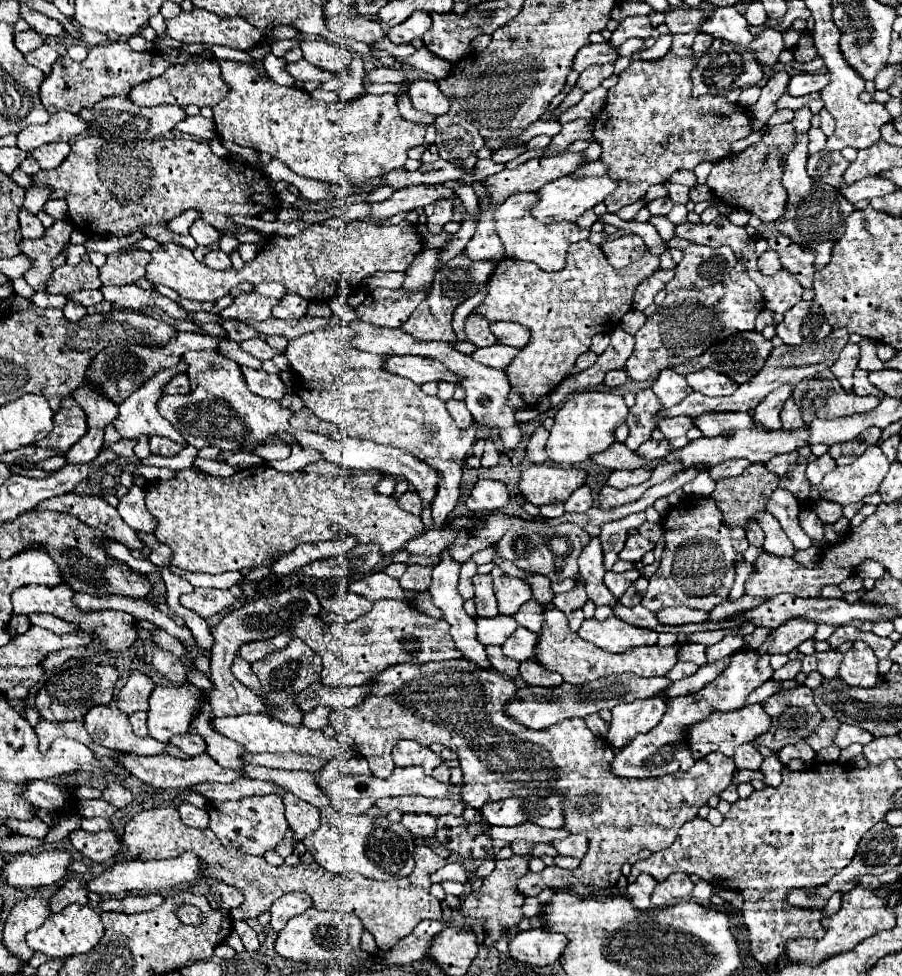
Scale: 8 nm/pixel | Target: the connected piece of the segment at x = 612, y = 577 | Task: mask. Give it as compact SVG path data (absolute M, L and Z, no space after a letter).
M630 569L626 573L614 573L614 571L608 571L606 577L604 577L604 583L606 587L616 595L616 597L622 597L622 593L640 577L640 573L636 569Z

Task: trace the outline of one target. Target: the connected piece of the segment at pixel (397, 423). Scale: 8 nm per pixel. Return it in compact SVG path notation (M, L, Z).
M330 325L288 341L284 355L296 377L294 393L322 421L336 427L326 437L340 441L342 445L364 441L366 461L372 461L372 443L378 443L410 451L426 465L438 469L442 483L438 483L438 495L432 503L432 519L436 529L446 529L452 521L450 513L460 497L462 463L464 455L470 453L470 447L476 441L478 423L474 421L468 429L460 429L450 417L444 401L424 395L420 385L410 379L388 373L384 369L386 359L382 355L358 351L352 345L352 337L354 331L350 327Z

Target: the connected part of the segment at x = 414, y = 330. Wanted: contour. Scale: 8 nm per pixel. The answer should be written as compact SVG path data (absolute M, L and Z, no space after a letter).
M464 253L456 255L452 261L448 261L434 277L434 283L432 283L432 291L430 295L416 307L416 311L410 315L410 319L402 325L402 329L410 335L414 335L416 339L422 339L422 341L456 341L456 333L452 329L452 315L454 315L454 309L474 297L478 293L478 289L488 283L490 275L494 271L494 263L492 261L472 261L472 259L466 259Z

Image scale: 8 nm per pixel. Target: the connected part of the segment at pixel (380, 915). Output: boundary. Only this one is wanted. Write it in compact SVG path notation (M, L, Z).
M174 805L154 807L148 811L136 813L124 827L122 843L126 843L128 851L122 855L124 859L168 859L178 857L186 851L196 853L206 863L206 877L224 881L226 885L236 887L244 895L242 907L234 909L230 915L232 919L250 919L258 917L260 913L268 911L270 905L290 893L290 891L302 891L308 893L314 901L314 909L320 911L334 911L334 913L354 913L360 917L364 927L374 935L376 945L382 955L392 951L392 947L412 933L412 929L424 921L424 919L442 919L442 907L440 901L430 895L430 875L444 867L448 861L438 857L430 847L418 845L414 859L416 867L414 871L398 881L372 881L368 877L356 875L356 873L330 873L316 863L312 865L280 865L274 867L266 863L264 857L250 857L240 853L238 849L224 847L218 837L210 829L192 829L182 823L178 817L178 809Z

